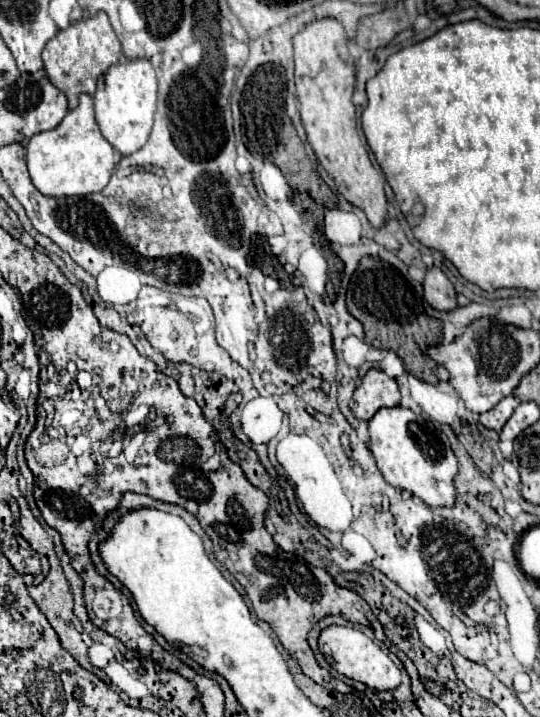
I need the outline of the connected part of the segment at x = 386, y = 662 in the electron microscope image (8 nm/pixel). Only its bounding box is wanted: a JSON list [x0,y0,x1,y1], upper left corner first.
[319,626,401,690]

